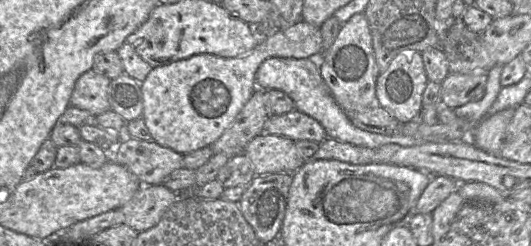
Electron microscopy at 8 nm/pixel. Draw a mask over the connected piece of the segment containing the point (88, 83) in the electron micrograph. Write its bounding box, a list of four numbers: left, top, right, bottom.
[70,69,110,116]

